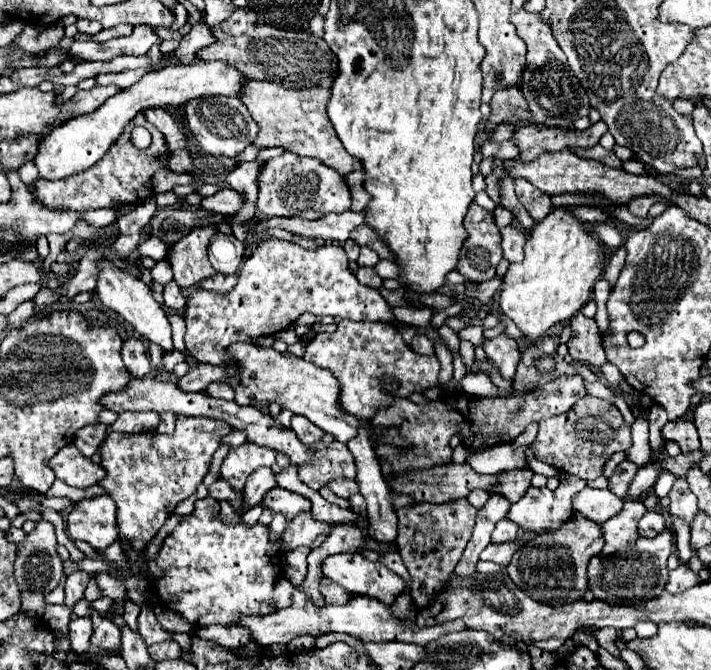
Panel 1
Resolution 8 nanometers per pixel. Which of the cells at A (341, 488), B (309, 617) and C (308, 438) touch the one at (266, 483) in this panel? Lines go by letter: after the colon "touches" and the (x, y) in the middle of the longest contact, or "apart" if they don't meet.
A: apart
B: apart
C: apart

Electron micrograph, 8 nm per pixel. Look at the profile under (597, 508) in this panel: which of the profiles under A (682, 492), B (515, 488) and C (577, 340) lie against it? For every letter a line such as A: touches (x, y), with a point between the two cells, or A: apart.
A: apart
B: apart
C: apart

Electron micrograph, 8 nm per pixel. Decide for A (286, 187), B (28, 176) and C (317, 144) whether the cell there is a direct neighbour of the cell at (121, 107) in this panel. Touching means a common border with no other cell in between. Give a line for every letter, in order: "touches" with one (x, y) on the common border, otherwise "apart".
A: apart
B: touches (36, 167)
C: touches (241, 87)

